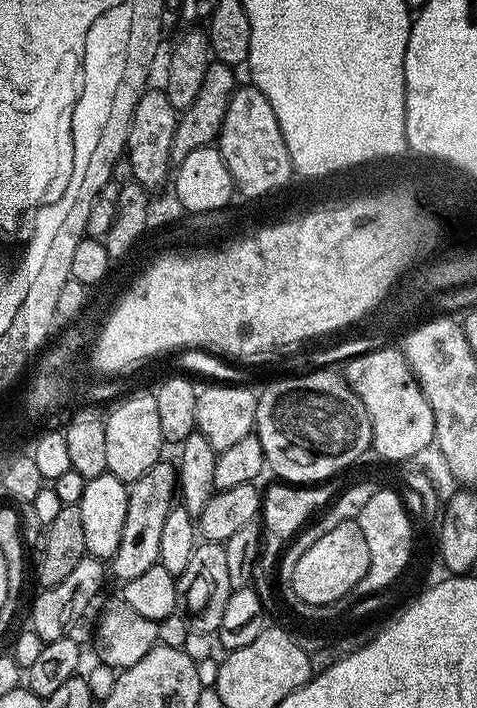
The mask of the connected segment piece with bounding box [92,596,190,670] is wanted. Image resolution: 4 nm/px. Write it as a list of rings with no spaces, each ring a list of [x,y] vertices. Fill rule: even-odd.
[[[120,596],[110,599],[105,604],[104,610],[99,622],[96,622],[92,646],[96,648],[99,656],[97,659],[115,670],[134,665],[152,647],[155,647],[157,642],[175,648],[183,647],[185,638],[190,631],[187,621],[181,613],[172,613],[166,619],[159,621],[143,618],[140,614],[136,614],[134,610],[130,610],[128,603]]]

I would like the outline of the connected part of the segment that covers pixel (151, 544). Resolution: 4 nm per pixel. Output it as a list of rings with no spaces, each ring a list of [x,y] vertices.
[[[161,462],[154,465],[142,478],[131,481],[126,502],[126,523],[122,525],[122,542],[114,550],[110,572],[120,582],[139,578],[150,566],[160,563],[158,542],[162,542],[162,522],[174,507],[178,496],[178,468],[175,463]]]

